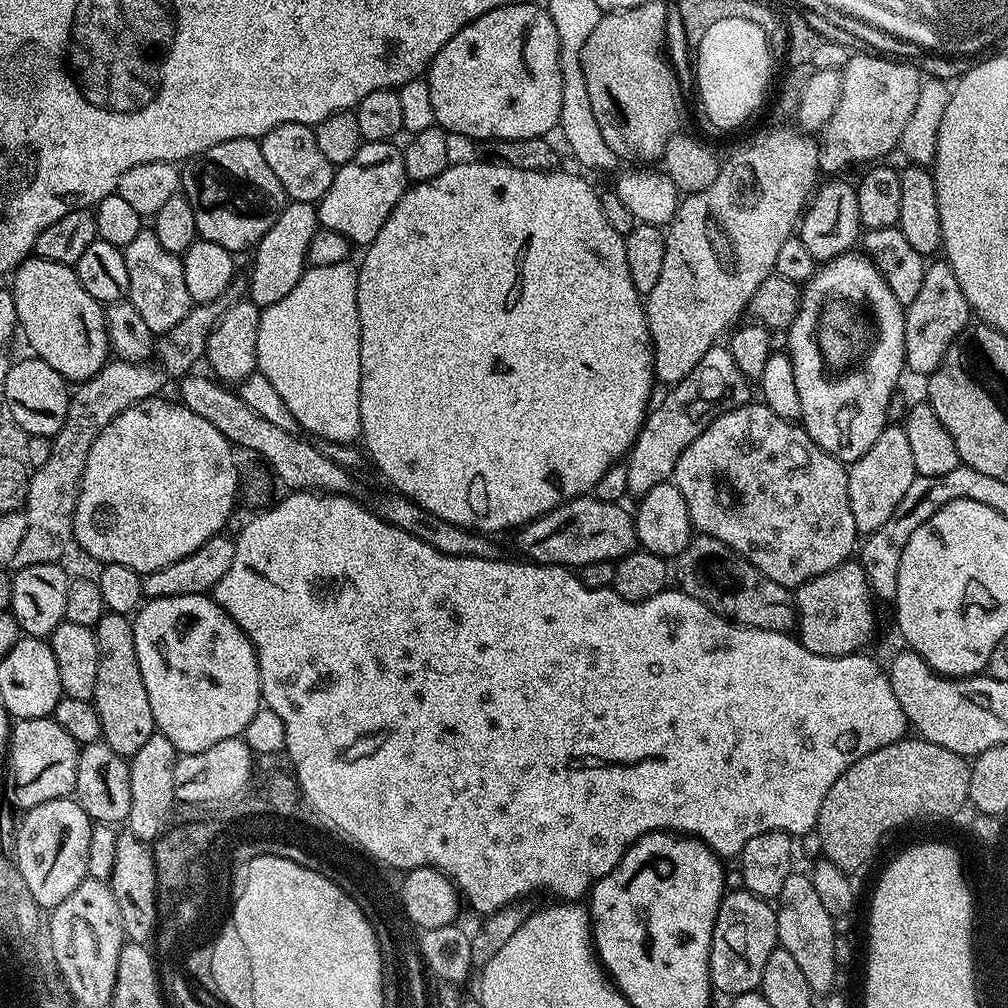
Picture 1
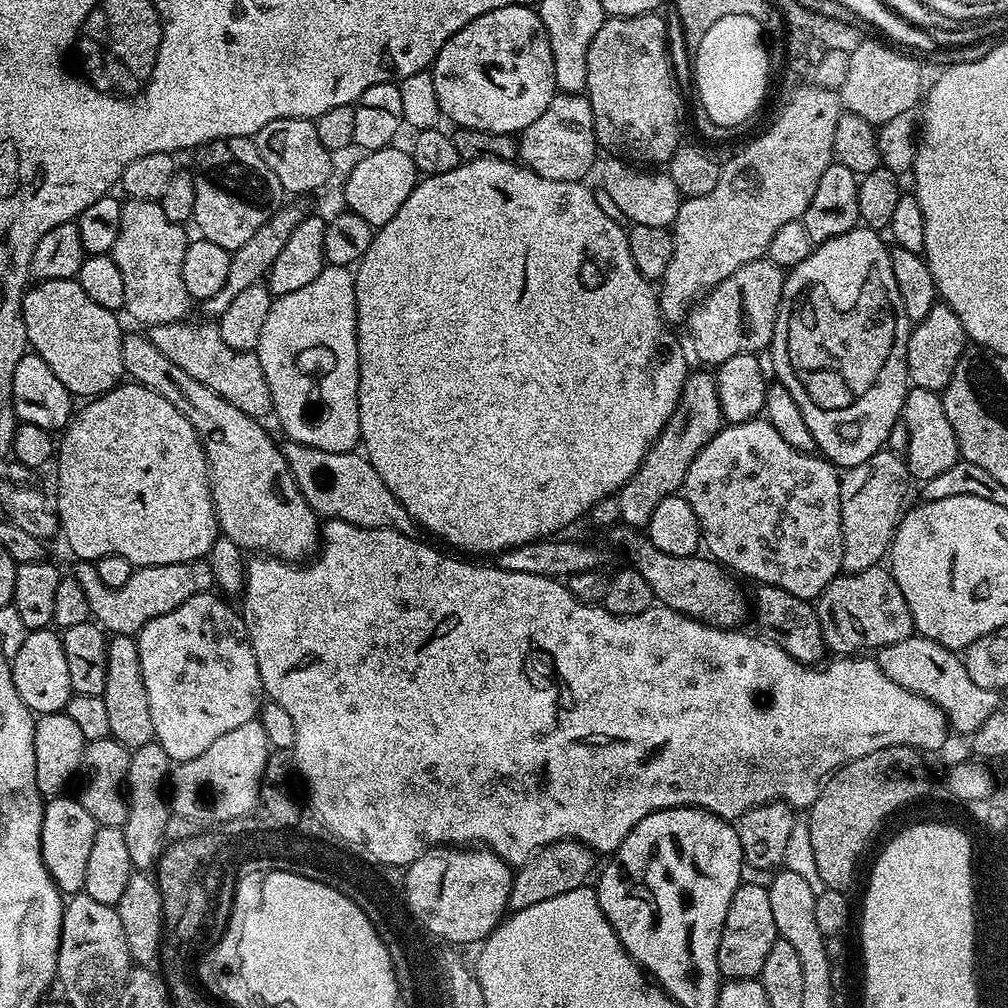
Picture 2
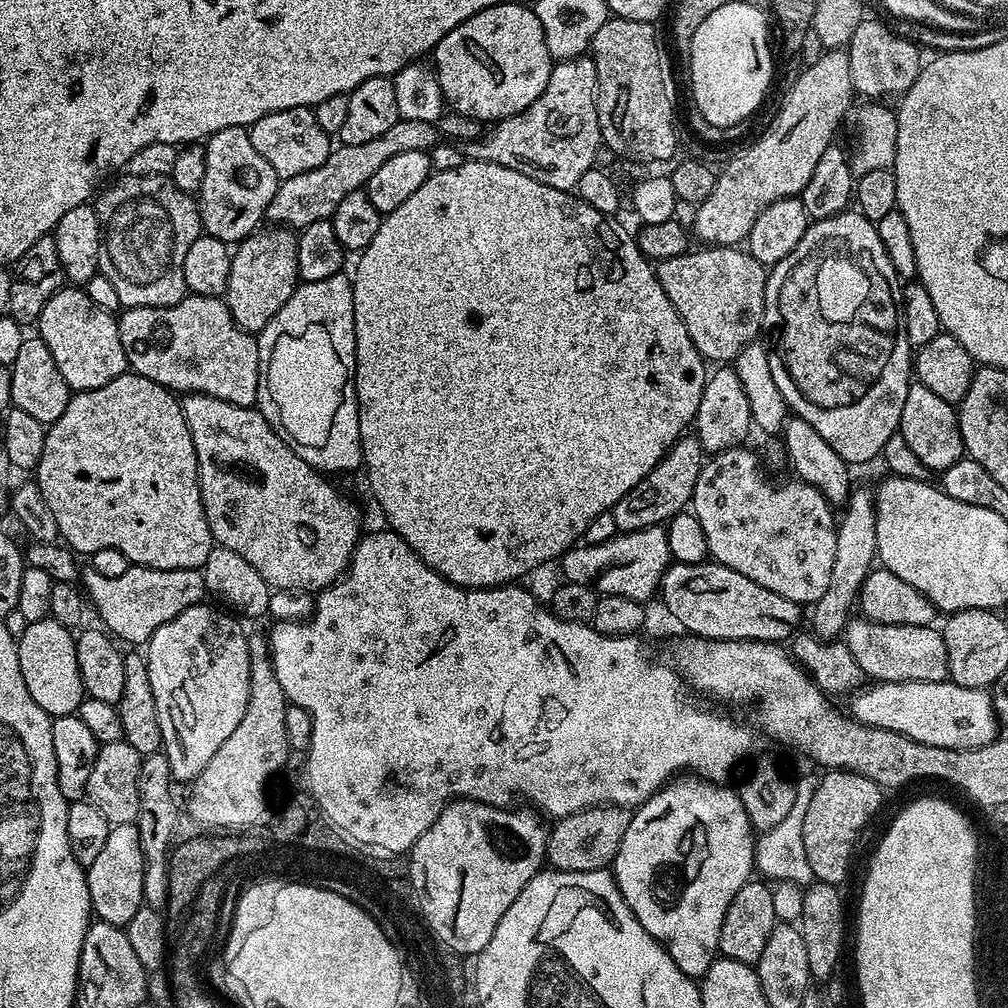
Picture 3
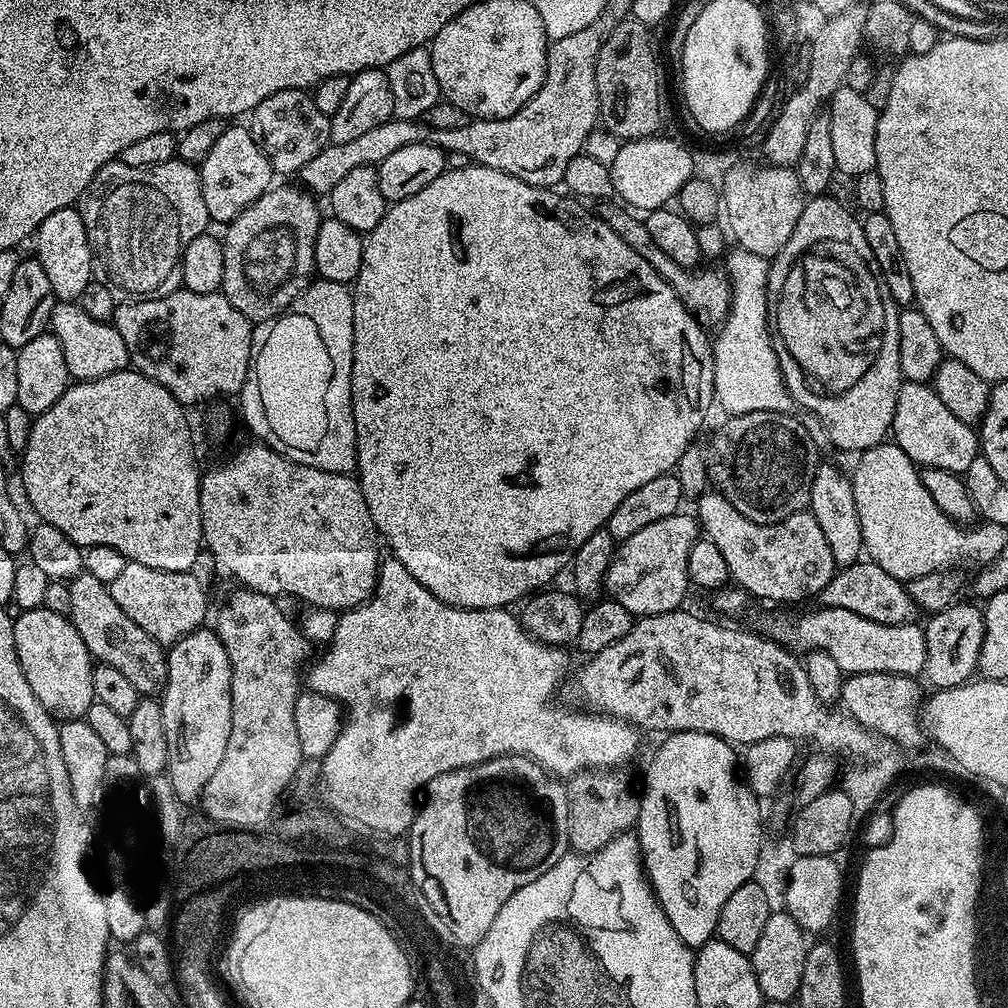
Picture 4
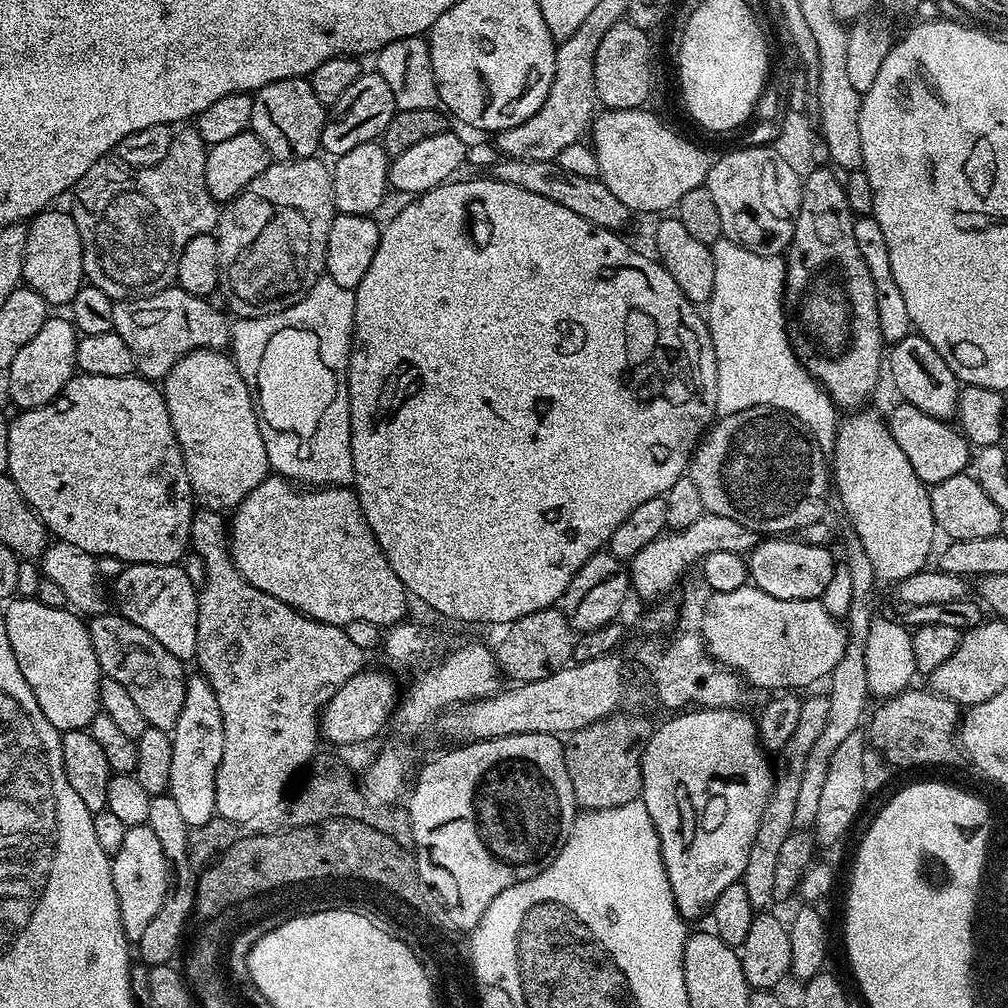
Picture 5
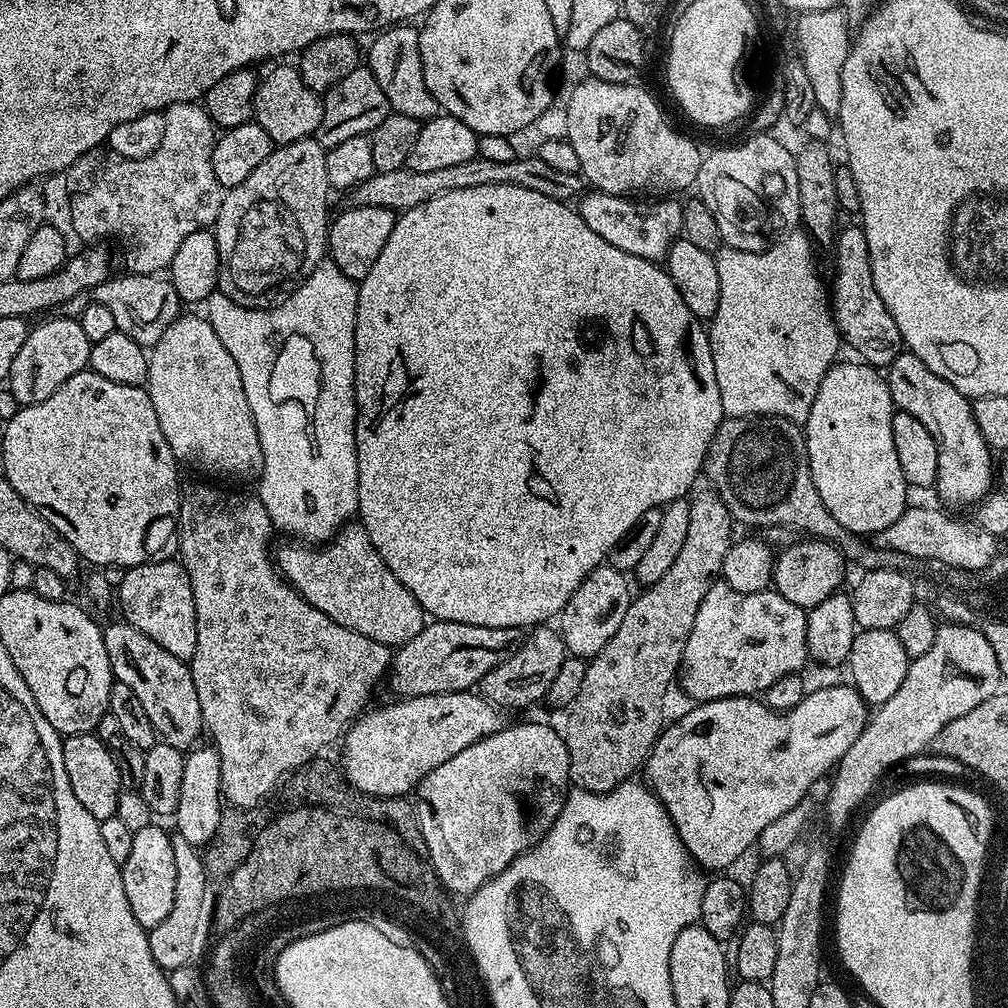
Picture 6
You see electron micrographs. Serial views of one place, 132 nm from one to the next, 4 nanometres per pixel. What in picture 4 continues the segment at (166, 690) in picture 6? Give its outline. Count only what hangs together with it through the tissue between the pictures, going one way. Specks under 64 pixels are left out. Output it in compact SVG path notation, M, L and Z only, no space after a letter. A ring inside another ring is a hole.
M82 571L67 581L70 590L70 619L74 630L82 634L86 650L93 661L114 666L140 692L141 697L156 698L163 693L168 681L168 654L165 645L160 644L138 622L126 618L118 602L110 594L108 585L98 582L89 572Z

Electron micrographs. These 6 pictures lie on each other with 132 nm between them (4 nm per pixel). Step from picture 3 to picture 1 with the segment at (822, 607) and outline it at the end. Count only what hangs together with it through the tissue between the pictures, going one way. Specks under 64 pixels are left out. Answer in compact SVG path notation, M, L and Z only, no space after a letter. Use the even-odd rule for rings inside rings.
M885 424L874 446L870 446L862 458L851 461L847 469L850 510L854 514L857 533L867 534L886 526L886 518L894 514L894 506L902 502L902 494L910 490L910 482L917 477L906 430L899 424Z

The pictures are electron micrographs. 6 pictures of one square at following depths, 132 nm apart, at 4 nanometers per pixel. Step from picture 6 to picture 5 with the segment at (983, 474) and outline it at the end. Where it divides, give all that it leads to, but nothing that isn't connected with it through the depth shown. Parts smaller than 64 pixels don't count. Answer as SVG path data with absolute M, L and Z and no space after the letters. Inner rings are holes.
M909 334L898 343L891 345L886 356L886 372L892 375L896 388L900 391L899 399L910 406L918 406L922 414L930 414L939 420L951 421L956 415L956 403L962 387L954 370L946 366L946 358L926 342L919 334Z

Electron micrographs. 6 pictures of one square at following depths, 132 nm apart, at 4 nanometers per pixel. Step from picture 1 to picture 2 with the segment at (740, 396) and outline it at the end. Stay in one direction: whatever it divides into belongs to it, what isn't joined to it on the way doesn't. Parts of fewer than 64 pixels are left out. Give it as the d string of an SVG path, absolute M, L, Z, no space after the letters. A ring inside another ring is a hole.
M689 371L678 398L678 406L674 406L674 414L670 414L662 434L658 434L658 438L652 443L636 473L620 488L620 518L627 527L647 529L650 514L654 514L658 502L662 502L662 498L667 496L677 495L683 489L690 462L694 462L702 446L706 446L706 442L710 442L710 438L714 438L725 427L726 421L718 402L716 377L711 371L700 371L704 372Z

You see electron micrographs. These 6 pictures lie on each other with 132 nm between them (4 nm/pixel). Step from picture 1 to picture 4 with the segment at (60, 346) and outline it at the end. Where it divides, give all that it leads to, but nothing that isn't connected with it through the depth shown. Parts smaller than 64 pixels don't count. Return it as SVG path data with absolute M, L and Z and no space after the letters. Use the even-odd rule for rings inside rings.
M57 302L52 311L50 331L58 338L58 342L62 342L66 370L73 381L106 378L106 374L122 372L129 367L126 342L122 342L122 334L118 334L115 324L90 318L90 314L86 314L79 303Z

